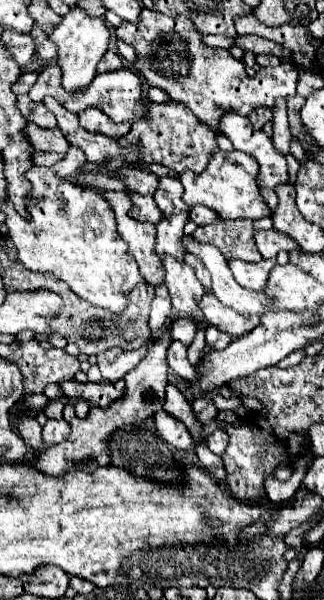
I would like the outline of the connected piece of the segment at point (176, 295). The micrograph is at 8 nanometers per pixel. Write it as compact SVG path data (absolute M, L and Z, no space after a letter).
M163 259L165 267L165 283L171 291L171 301L173 301L173 311L175 315L189 315L201 321L201 311L199 311L199 301L205 293L203 285L195 277L193 267L187 263L179 263L177 259Z

